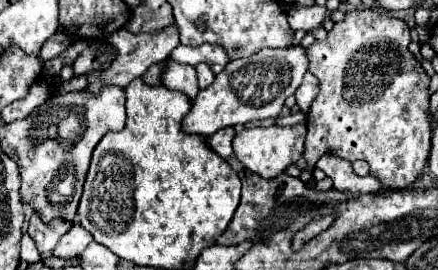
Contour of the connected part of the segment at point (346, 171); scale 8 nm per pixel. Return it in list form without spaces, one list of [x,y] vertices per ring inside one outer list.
[[[324,155],[316,163],[316,167],[322,169],[332,179],[334,189],[346,193],[348,199],[354,199],[356,195],[362,195],[362,193],[376,193],[376,195],[388,193],[388,189],[384,185],[380,185],[380,181],[376,177],[372,177],[372,175],[358,177],[352,171],[352,163],[350,161],[338,159],[334,155]]]

